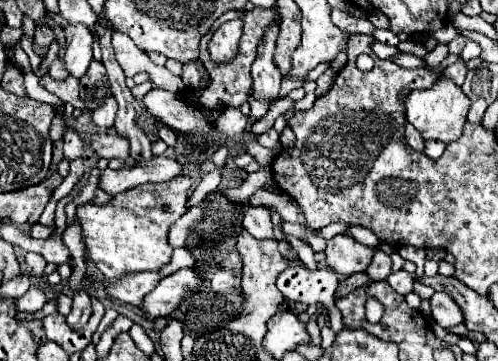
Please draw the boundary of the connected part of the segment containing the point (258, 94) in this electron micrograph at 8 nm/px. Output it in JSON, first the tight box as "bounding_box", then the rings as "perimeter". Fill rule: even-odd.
{"bounding_box":[253,26,283,102],"perimeter":[[[271,26],[259,44],[259,54],[257,60],[253,62],[253,98],[255,100],[267,100],[273,102],[279,98],[281,90],[281,80],[283,76],[279,74],[279,68],[275,66],[273,52],[275,52],[275,40],[279,34],[279,26]]]}

